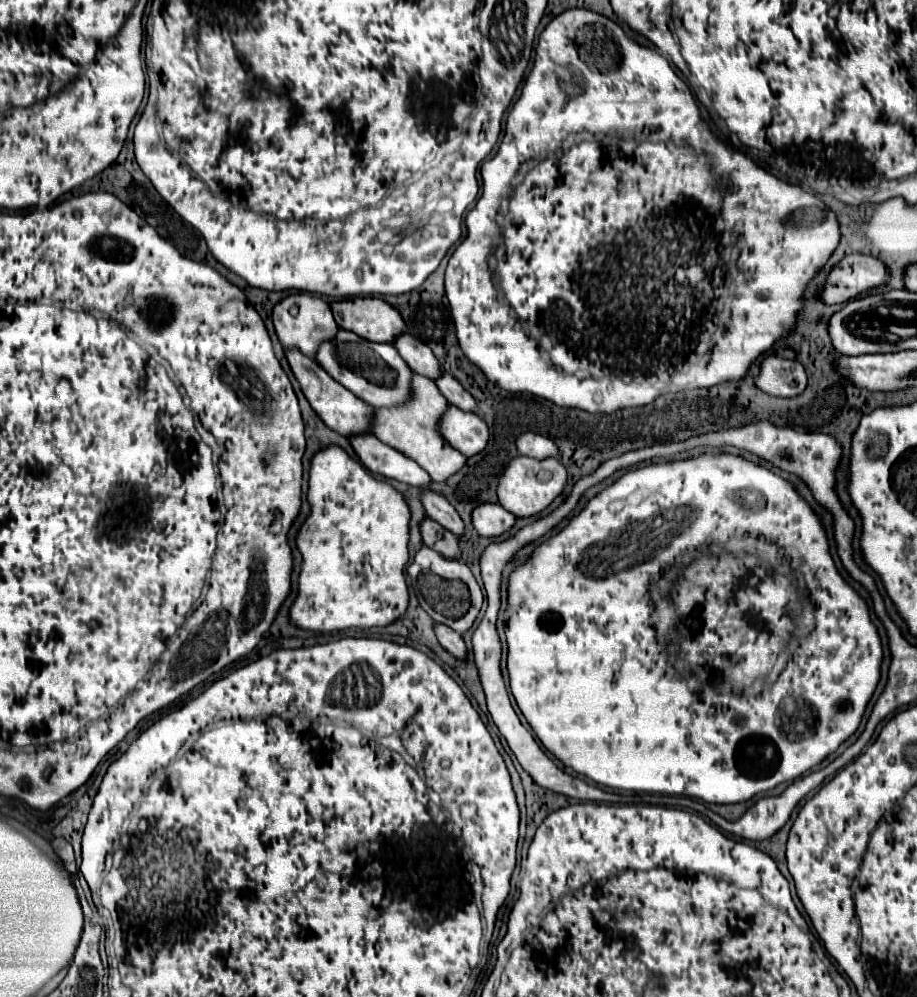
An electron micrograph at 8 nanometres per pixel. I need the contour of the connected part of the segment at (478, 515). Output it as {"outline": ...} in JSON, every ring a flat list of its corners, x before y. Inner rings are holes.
{"outline":[[479,505,473,511,473,527,477,529,479,537,499,537,503,533,507,533,513,525,515,525,517,517,511,515,509,511,505,511,501,505]]}

